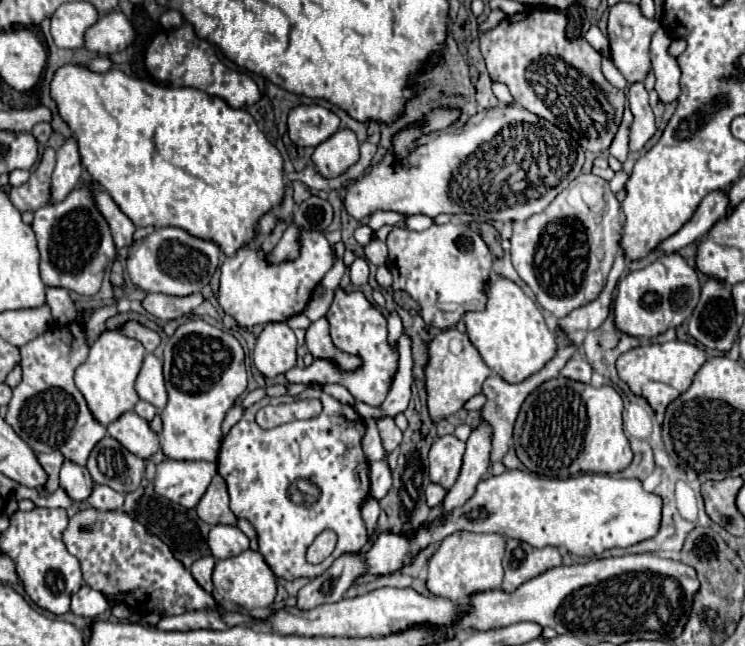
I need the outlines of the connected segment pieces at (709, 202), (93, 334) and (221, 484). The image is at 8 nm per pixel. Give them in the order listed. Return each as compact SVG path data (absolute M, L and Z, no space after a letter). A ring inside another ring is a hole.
M713 190L711 194L707 194L703 198L703 202L699 204L699 208L691 216L691 220L677 234L673 234L665 242L661 242L657 250L677 252L677 250L681 250L687 244L697 242L719 218L725 216L727 208L729 208L727 192L725 190Z
M117 304L109 306L109 308L99 308L93 312L93 316L89 318L89 322L85 324L85 334L87 334L87 340L89 344L95 342L99 338L101 332L105 332L105 320L115 316L117 314Z
M219 474L213 476L207 492L203 494L203 498L197 504L197 514L209 526L215 526L215 524L235 526L237 518L229 508L229 492L227 492L227 484L225 484L223 476L219 476Z

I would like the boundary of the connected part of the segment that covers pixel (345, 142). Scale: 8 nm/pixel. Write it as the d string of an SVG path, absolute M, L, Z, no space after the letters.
M339 128L329 140L319 144L313 152L315 168L325 178L343 174L357 160L359 160L359 140L351 128Z

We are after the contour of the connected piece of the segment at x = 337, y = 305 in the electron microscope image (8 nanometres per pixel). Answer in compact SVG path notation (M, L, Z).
M335 288L333 302L331 302L325 318L331 324L333 346L345 354L357 356L361 360L361 366L355 368L353 372L345 372L343 368L337 368L337 364L333 364L333 360L315 358L311 366L291 368L285 374L287 380L293 384L309 384L313 380L321 382L321 384L341 384L355 396L355 400L371 404L371 406L381 406L387 396L387 390L391 386L391 380L397 372L397 360L399 360L397 348L389 344L385 316L363 296L361 290L345 292L343 288Z

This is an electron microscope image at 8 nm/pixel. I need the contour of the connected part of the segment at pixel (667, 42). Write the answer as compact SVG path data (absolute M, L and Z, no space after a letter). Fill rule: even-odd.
M659 28L651 40L651 58L653 58L653 72L657 76L655 82L655 90L659 94L659 100L663 104L677 100L677 96L681 94L681 68L677 64L677 58L669 54L669 46L671 46L671 36L665 32L665 28Z

